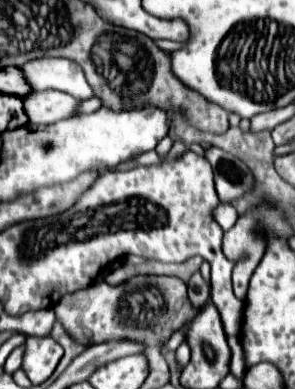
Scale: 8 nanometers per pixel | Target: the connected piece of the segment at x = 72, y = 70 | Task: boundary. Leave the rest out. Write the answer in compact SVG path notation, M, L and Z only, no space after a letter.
M42 57L32 59L18 67L24 73L24 79L34 91L56 89L64 91L76 99L90 99L92 87L88 85L80 65L64 57Z

